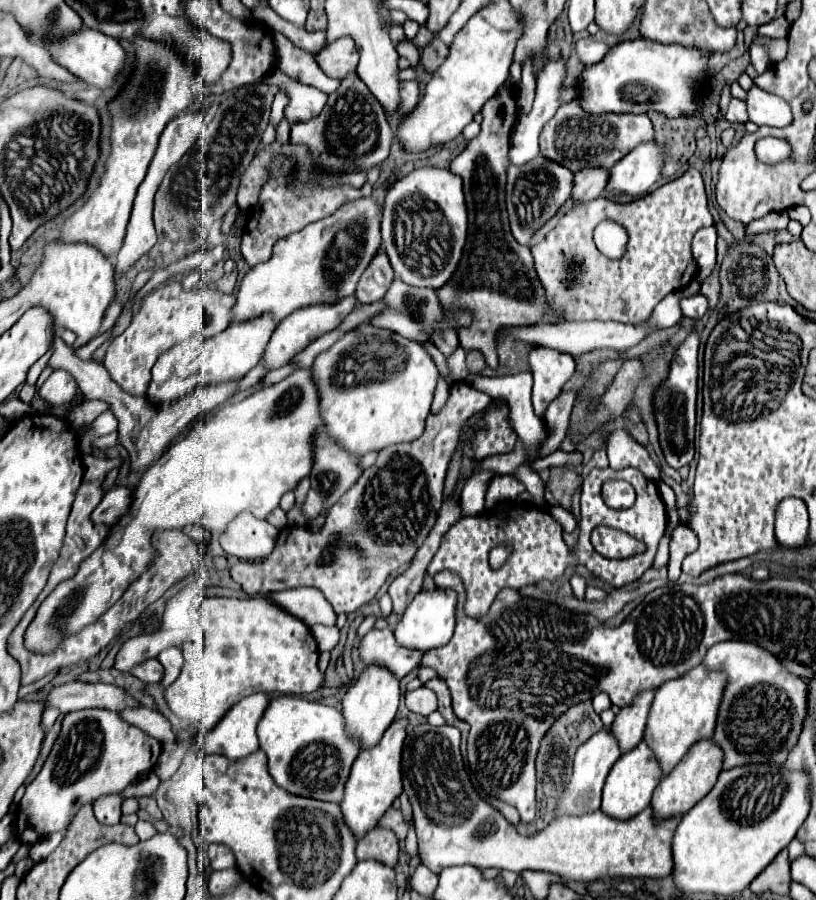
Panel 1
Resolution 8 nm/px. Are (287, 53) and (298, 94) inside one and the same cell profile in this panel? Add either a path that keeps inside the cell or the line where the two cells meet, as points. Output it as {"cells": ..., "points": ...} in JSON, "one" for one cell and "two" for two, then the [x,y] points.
{"cells":"two","points":[[277,68],[285,76],[291,77],[301,84],[319,89],[319,92],[326,93],[328,96]]}

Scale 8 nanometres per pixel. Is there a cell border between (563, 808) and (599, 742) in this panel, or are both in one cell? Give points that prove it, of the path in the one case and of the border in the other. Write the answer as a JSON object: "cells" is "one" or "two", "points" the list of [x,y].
{"cells":"one","points":[[585,775]]}

